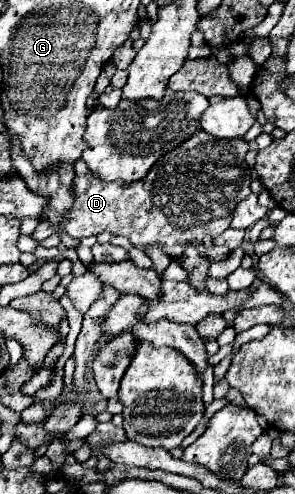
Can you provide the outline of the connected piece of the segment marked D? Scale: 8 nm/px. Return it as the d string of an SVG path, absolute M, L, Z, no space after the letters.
M197 131L177 149L165 153L143 179L129 185L121 181L101 181L91 175L85 161L79 159L75 161L73 207L57 225L51 225L47 217L41 219L31 237L41 241L51 233L65 231L73 239L83 239L109 231L129 237L139 249L143 245L159 245L171 259L179 259L183 243L201 243L205 235L221 235L229 227L235 205L251 195L251 177L245 163L247 151L249 145L245 139L215 139L205 131Z

